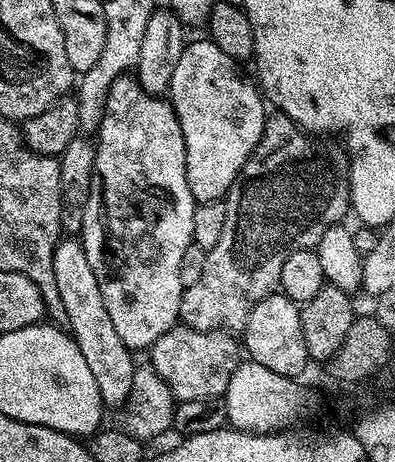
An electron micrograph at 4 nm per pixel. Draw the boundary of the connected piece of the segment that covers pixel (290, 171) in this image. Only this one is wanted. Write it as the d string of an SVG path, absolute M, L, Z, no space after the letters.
M268 115L253 154L249 154L245 166L241 166L241 174L237 174L226 194L225 230L221 230L217 246L207 252L199 281L183 289L179 318L186 327L198 332L241 330L246 326L253 306L279 288L281 266L285 266L285 258L294 252L314 249L321 234L325 234L331 225L340 223L344 219L343 215L348 215L351 181L346 167L327 156L319 156L319 148L311 140L314 139L298 128L288 116Z

